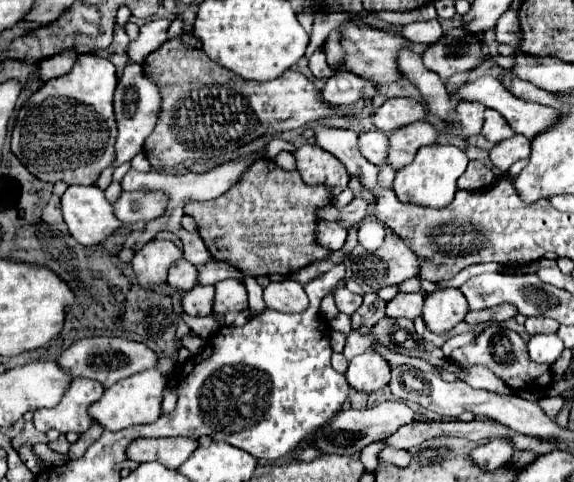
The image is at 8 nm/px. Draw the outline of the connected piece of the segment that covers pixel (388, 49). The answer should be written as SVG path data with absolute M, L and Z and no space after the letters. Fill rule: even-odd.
M349 23L343 31L343 41L341 41L347 57L345 57L345 67L349 71L353 71L355 75L359 75L361 79L367 79L373 83L373 87L381 85L381 83L393 83L395 79L401 79L401 71L399 71L399 65L397 65L397 55L403 47L409 47L411 51L415 53L425 52L428 48L427 45L421 43L409 43L405 37L401 35L395 35L395 33L385 33L385 31L379 31L379 29L371 29L367 31L367 35L359 37L359 27L355 27L353 23ZM393 75L393 77L389 77Z

